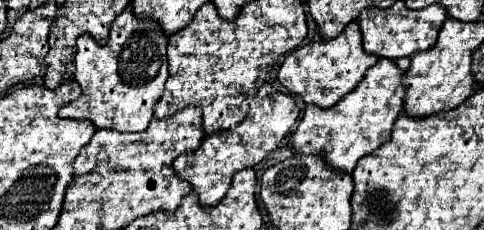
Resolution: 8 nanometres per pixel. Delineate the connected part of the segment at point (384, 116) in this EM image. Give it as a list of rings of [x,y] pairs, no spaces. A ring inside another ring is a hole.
[[[378,59],[378,63],[366,73],[362,83],[342,97],[336,105],[322,109],[318,105],[306,105],[304,117],[298,129],[292,135],[290,147],[302,155],[324,153],[326,161],[340,169],[352,173],[358,159],[378,149],[390,139],[394,121],[404,109],[404,71],[396,65],[394,59]]]

